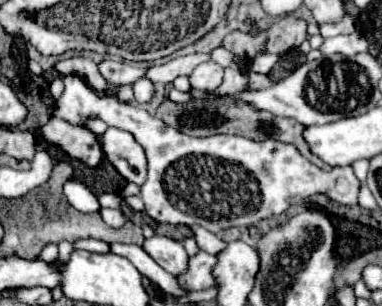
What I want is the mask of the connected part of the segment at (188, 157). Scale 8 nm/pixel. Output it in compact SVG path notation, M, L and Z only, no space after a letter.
M80 75L64 77L64 93L56 101L54 117L72 125L102 119L110 127L134 135L148 157L148 181L142 185L142 201L146 213L158 223L200 225L210 233L220 233L230 227L244 227L266 217L282 215L294 203L316 193L340 205L356 205L360 181L351 166L322 171L296 145L276 139L252 141L240 135L188 137L140 107L120 103L110 95L98 95Z

